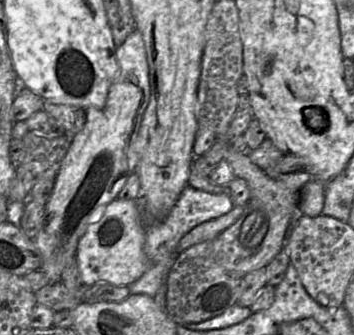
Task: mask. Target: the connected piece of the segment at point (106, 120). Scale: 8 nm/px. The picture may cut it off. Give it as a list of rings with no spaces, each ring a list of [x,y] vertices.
[[[134,29],[123,44],[117,47],[116,58],[119,73],[109,89],[106,105],[102,109],[94,107],[84,109],[85,125],[80,132],[71,136],[71,145],[58,171],[52,194],[46,204],[43,226],[34,239],[42,259],[39,270],[47,276],[50,283],[61,281],[64,268],[71,259],[76,257],[79,239],[90,224],[99,220],[104,208],[118,198],[126,180],[136,171],[138,163],[136,139],[143,114],[150,100],[149,66],[145,44],[137,29]]]

